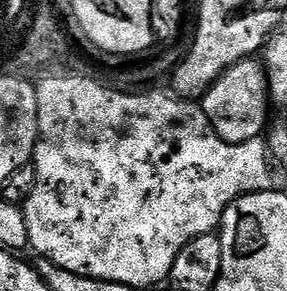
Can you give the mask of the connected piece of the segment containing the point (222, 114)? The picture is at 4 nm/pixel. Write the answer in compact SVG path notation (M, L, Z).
M258 58L241 60L233 65L214 83L201 100L203 111L211 127L221 138L230 143L244 143L260 138L267 127L269 88L267 68Z

